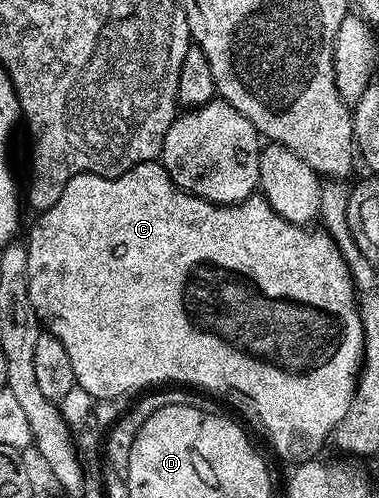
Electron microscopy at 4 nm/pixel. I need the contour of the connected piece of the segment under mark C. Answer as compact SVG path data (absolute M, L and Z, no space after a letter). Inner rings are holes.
M158 160L146 161L140 165L134 165L129 171L125 171L120 177L102 177L96 173L78 173L69 183L65 183L65 191L61 191L61 199L53 203L53 207L42 210L38 214L35 226L31 229L31 234L25 237L27 246L27 258L29 259L29 299L33 303L33 311L39 317L40 326L46 332L51 333L64 344L66 354L73 365L73 375L75 384L84 388L94 399L109 399L110 397L127 397L135 393L138 389L147 389L150 385L163 385L166 381L176 381L179 385L196 385L199 389L208 389L211 393L236 393L243 401L251 404L253 412L259 416L261 424L267 428L267 437L271 440L271 445L275 448L275 453L279 457L284 457L287 461L302 463L320 456L323 444L332 440L336 427L345 419L345 411L349 411L351 397L355 394L355 383L359 380L359 371L363 368L363 324L359 314L359 302L355 285L351 282L351 269L347 266L347 261L343 258L341 250L335 246L335 241L327 233L322 233L316 227L304 227L294 225L292 221L287 221L263 198L262 195L252 195L244 201L234 203L216 203L206 201L200 197L195 197L185 190L179 189L169 174L165 172L162 164Z

